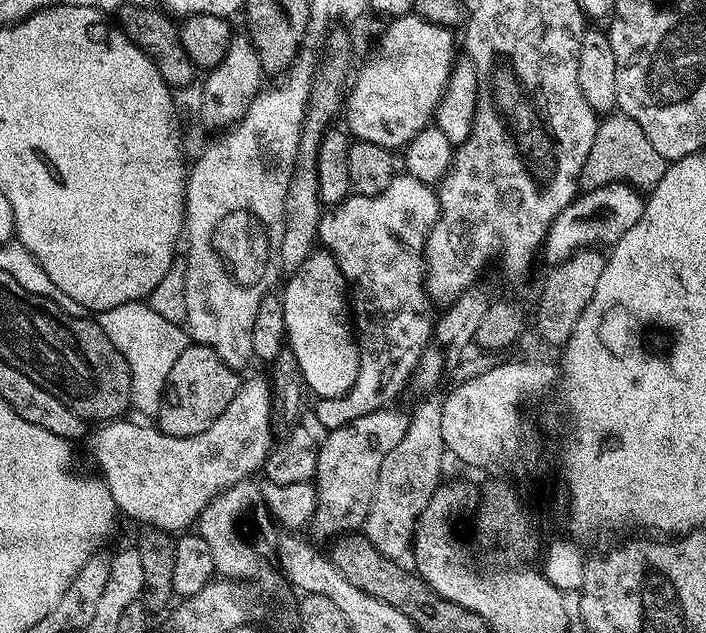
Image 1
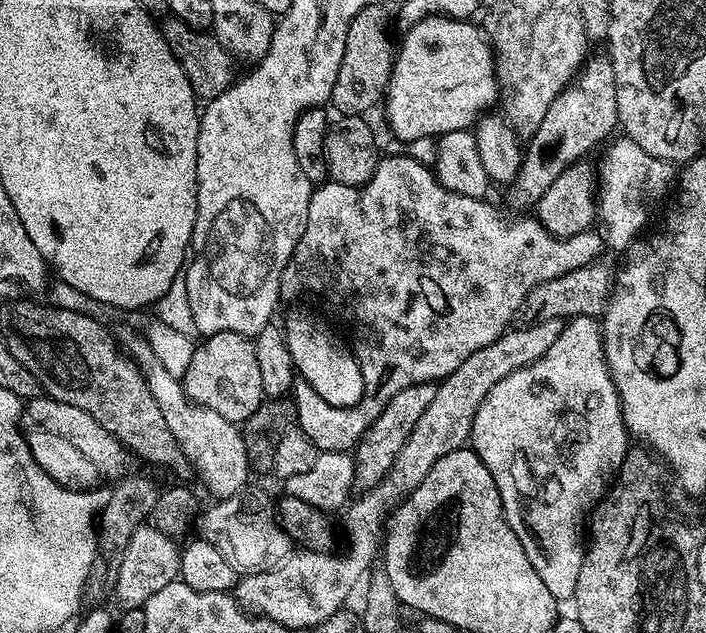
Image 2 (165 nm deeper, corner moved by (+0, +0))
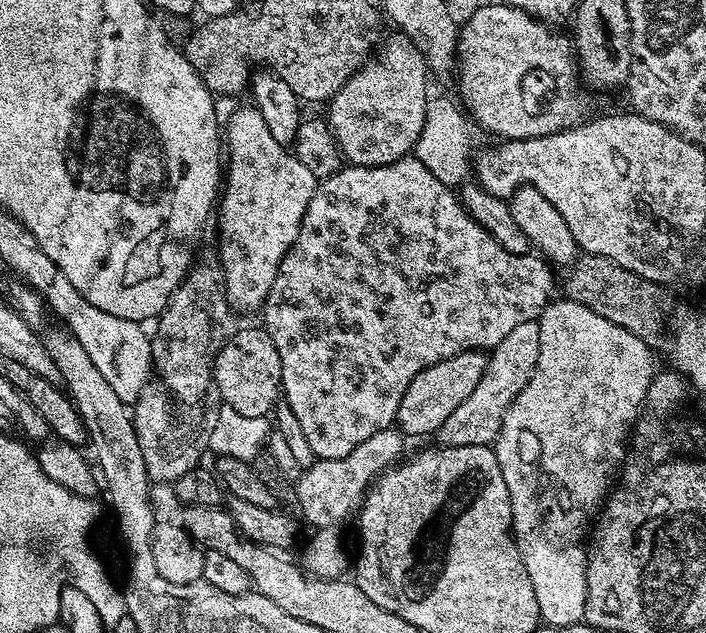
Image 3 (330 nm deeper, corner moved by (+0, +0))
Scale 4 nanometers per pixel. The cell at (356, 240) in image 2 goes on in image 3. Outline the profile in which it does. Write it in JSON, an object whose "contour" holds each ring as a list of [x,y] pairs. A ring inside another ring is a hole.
{"contour":[[[412,154],[386,166],[344,166],[317,183],[316,192],[310,198],[310,206],[302,218],[298,238],[282,258],[274,286],[270,286],[270,294],[262,305],[262,327],[270,342],[274,342],[278,358],[282,362],[280,387],[283,401],[298,418],[316,460],[346,458],[346,454],[350,454],[354,446],[362,446],[370,434],[378,434],[378,430],[393,427],[396,424],[398,406],[402,403],[402,394],[406,394],[406,386],[410,386],[410,382],[422,374],[422,370],[434,366],[434,362],[454,358],[463,352],[494,349],[498,342],[502,342],[502,338],[506,338],[506,334],[510,334],[510,330],[522,326],[522,322],[539,321],[544,309],[552,303],[552,291],[555,288],[557,291],[558,288],[558,280],[556,284],[556,276],[552,273],[553,265],[539,254],[528,256],[529,254],[506,250],[483,224],[469,214],[463,199],[452,192],[455,191],[436,178]]]}

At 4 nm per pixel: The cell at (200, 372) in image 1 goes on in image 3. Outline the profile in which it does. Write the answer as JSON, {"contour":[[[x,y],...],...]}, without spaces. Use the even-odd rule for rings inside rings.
{"contour":[[[260,326],[237,327],[235,334],[224,343],[216,356],[215,364],[212,365],[212,380],[220,391],[221,401],[255,422],[261,419],[260,416],[267,417],[276,408],[282,396],[281,378],[282,362],[278,358],[278,350]]]}

